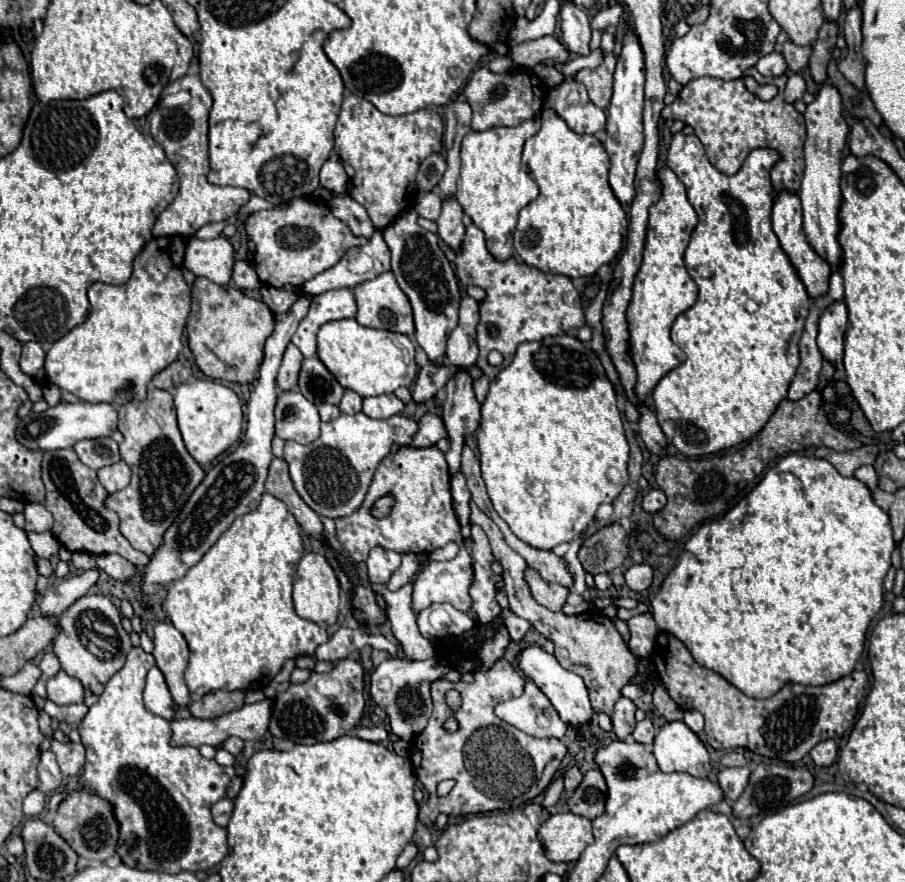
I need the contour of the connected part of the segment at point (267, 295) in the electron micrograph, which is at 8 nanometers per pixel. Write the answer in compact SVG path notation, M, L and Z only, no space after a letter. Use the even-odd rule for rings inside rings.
M262 284L262 286L260 286L260 296L262 296L262 302L268 304L268 308L270 308L274 314L286 312L286 310L294 304L294 300L296 300L296 292L278 290L278 288L268 286L268 284Z

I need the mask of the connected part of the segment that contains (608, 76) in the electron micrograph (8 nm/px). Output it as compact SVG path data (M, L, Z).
M606 54L604 62L596 68L596 70L588 70L582 68L574 80L582 82L588 88L590 100L600 106L602 110L606 110L610 106L610 98L612 98L612 76L616 70L616 58L612 54Z

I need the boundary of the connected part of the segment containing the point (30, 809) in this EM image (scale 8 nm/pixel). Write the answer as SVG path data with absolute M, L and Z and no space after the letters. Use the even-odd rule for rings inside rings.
M34 790L24 798L24 814L26 816L38 816L42 812L44 804L46 804L46 796L40 794L38 790Z

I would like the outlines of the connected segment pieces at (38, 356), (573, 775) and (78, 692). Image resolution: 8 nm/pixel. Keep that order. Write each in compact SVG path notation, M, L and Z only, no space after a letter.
M26 342L22 346L22 358L20 358L20 368L24 374L30 378L44 382L44 350L40 348L38 342Z
M570 768L570 770L564 774L564 790L566 790L566 792L576 790L580 782L582 782L582 772L580 772L578 768Z
M58 672L54 678L46 682L46 698L40 698L38 694L32 694L32 700L38 708L44 708L46 700L58 704L58 706L68 706L76 702L84 702L84 688L78 678L68 676L66 672Z

